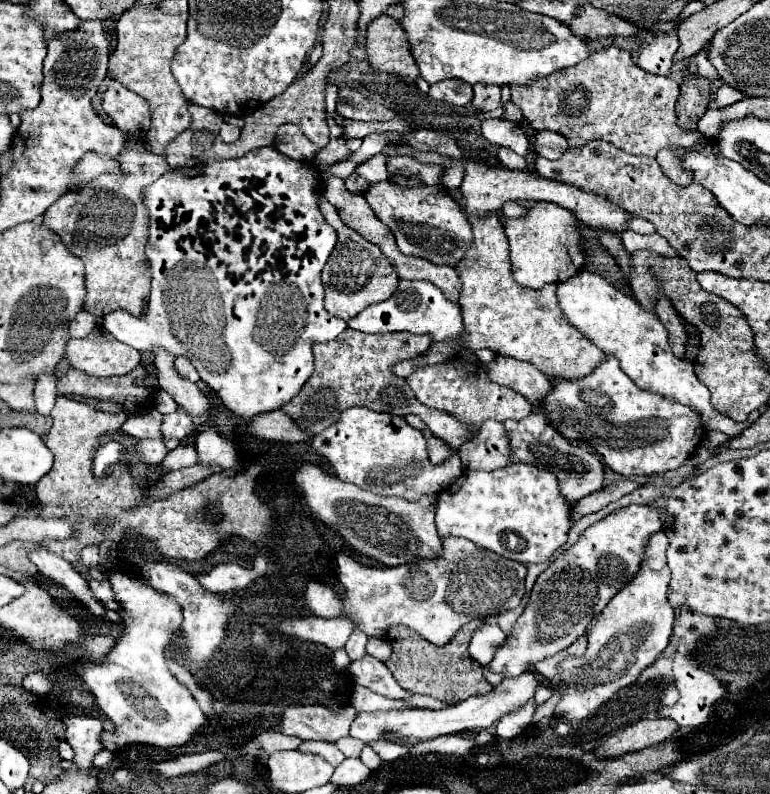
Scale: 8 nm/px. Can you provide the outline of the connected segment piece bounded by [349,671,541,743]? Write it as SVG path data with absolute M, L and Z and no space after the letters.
M525 671L523 675L515 679L503 679L497 687L493 687L491 693L483 697L471 697L467 701L461 701L457 705L449 705L441 711L429 711L429 709L407 709L407 711L375 711L375 713L357 713L355 721L351 723L349 735L361 741L373 741L379 739L385 733L395 733L397 737L415 737L415 739L433 739L441 735L455 735L461 731L479 731L487 729L493 723L497 723L503 715L513 713L521 709L533 695L537 685L541 683L539 675L535 671Z

